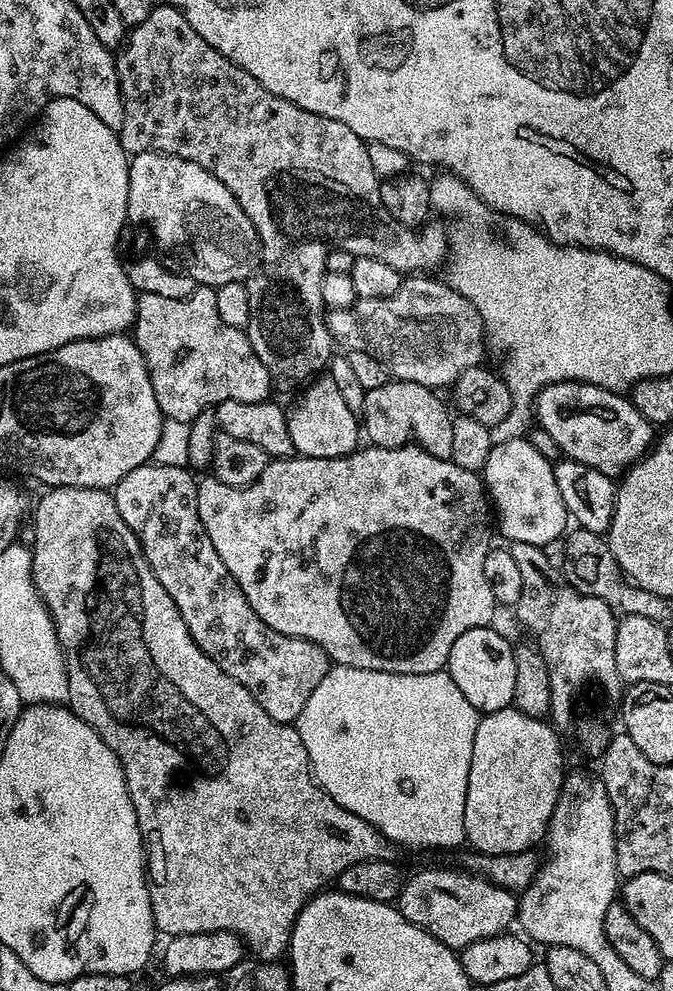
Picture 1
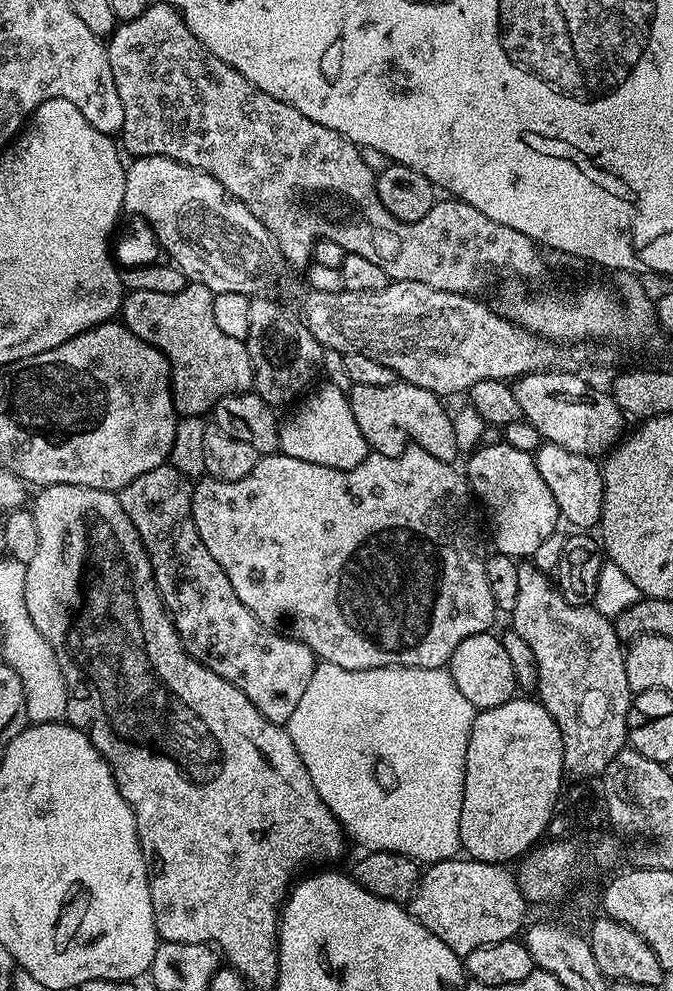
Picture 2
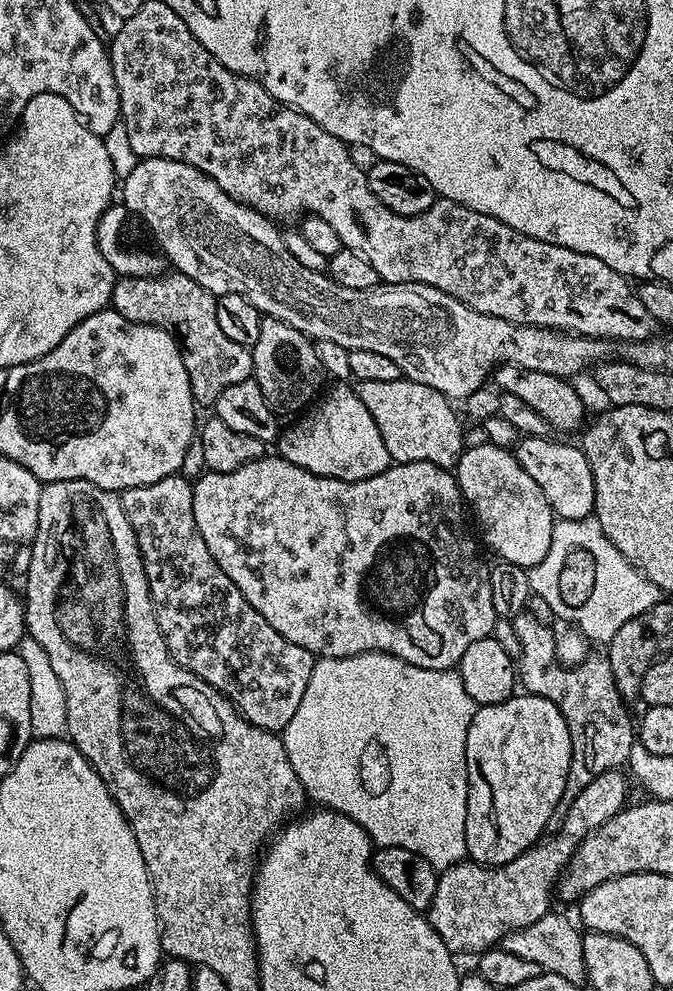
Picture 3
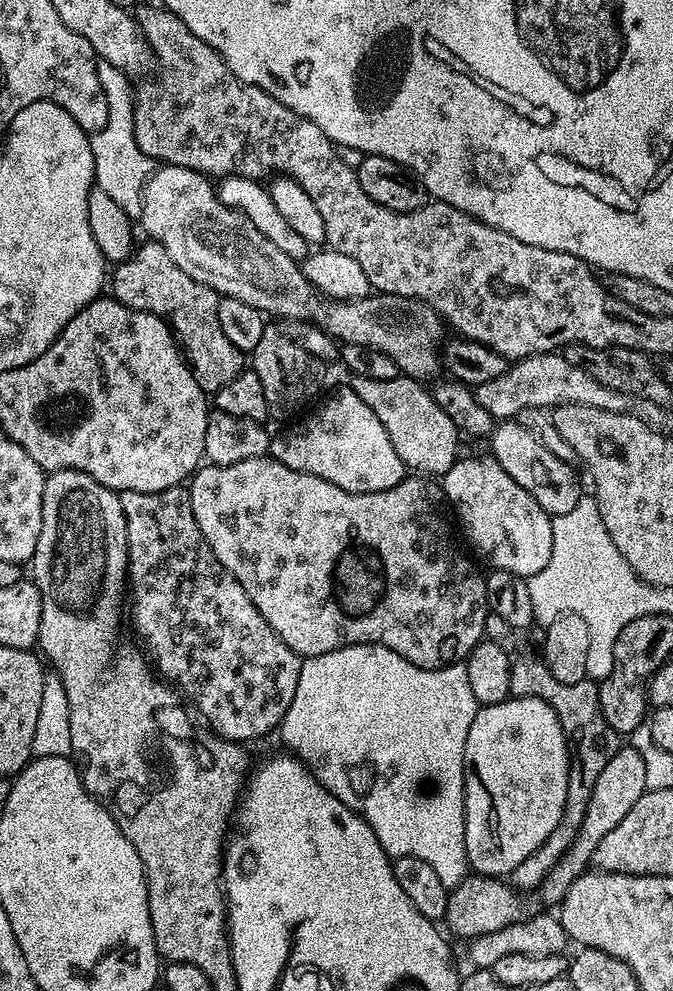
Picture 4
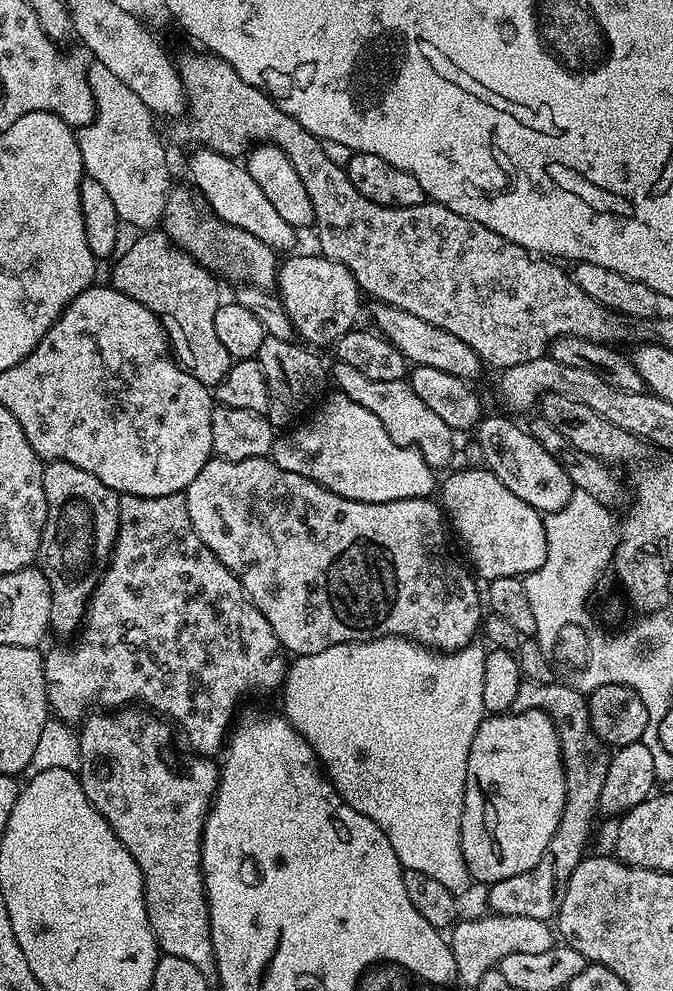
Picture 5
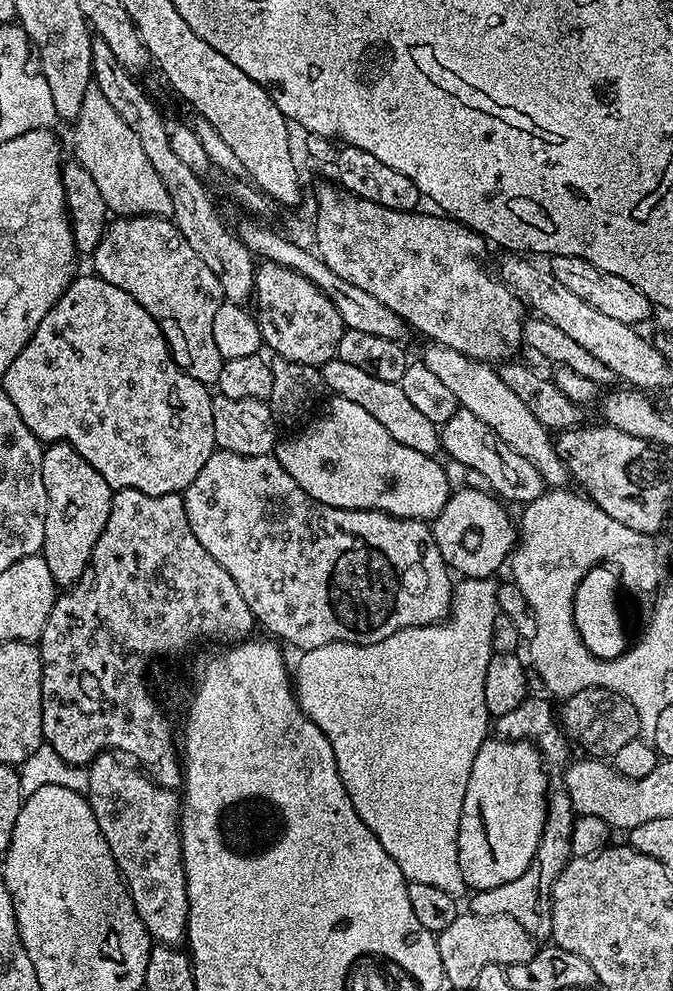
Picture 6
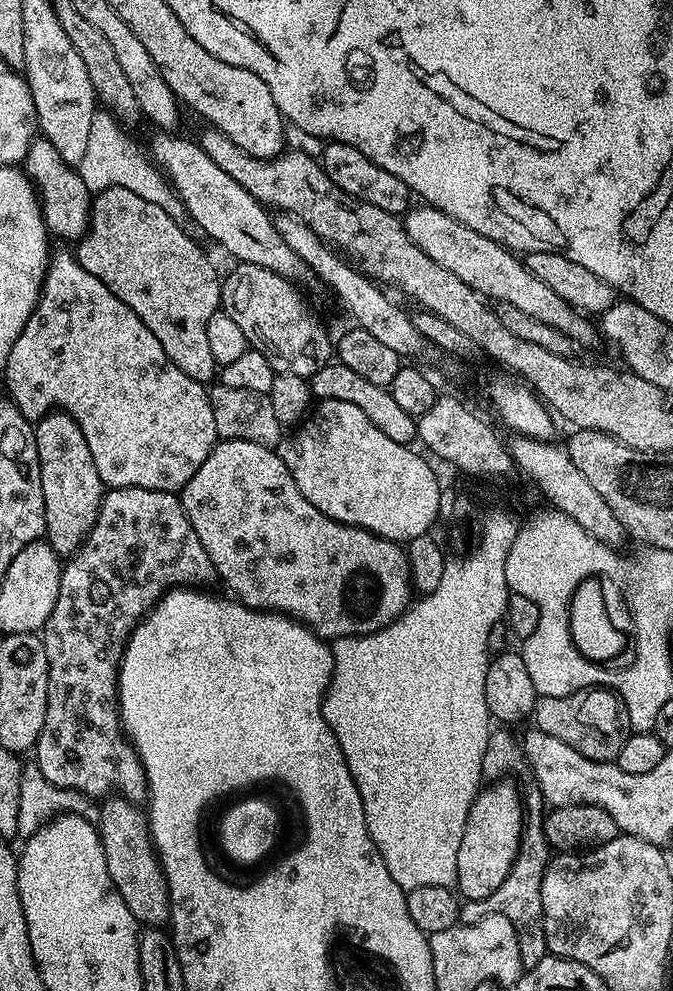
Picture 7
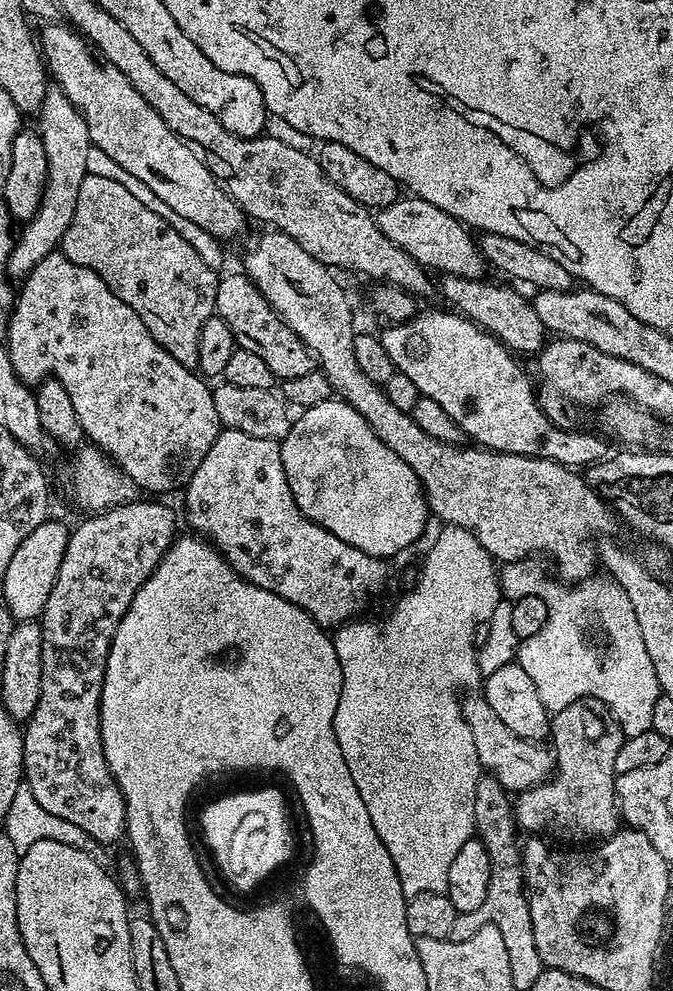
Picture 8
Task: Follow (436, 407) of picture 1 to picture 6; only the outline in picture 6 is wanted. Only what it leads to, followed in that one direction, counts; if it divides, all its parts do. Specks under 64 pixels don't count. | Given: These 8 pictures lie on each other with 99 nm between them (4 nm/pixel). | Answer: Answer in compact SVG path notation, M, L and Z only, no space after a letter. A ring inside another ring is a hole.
M337 359L322 365L320 377L332 396L341 396L362 406L362 410L367 410L388 431L394 442L402 442L402 446L410 446L410 450L418 450L418 454L430 457L435 457L441 451L440 428L406 398L399 384L382 382L382 378L374 378L374 374L366 374L366 370Z

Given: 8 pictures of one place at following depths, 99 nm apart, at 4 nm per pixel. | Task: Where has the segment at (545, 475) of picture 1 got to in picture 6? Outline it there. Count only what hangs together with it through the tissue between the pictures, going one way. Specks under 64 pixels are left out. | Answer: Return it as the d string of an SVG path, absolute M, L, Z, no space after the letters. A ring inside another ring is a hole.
M461 486L449 495L440 515L430 524L449 569L460 571L459 575L469 580L487 580L495 577L503 564L505 567L518 543L518 528L503 507L507 508L484 488Z

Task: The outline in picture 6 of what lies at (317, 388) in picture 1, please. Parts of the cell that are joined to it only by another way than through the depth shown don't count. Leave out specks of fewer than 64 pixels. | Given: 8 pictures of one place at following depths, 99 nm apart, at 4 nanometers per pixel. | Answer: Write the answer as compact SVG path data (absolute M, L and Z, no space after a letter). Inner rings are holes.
M332 396L329 401L324 409L321 407L303 427L296 430L301 432L285 440L284 437L277 439L274 455L282 470L286 470L286 474L290 474L290 478L294 478L294 482L298 482L298 486L310 494L310 498L326 506L371 508L377 512L400 516L403 520L435 520L450 495L448 476L439 464L439 459L418 454L418 450L410 450L410 446L402 446L402 442L394 442L388 431L355 402L341 396Z

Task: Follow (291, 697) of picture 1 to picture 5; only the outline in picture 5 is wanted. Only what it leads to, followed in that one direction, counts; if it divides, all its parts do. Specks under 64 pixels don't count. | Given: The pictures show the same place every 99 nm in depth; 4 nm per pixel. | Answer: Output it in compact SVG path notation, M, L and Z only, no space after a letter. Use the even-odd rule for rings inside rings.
M178 492L165 496L120 496L120 521L116 544L112 547L108 566L91 594L90 607L84 613L79 636L80 641L69 652L64 648L52 648L44 656L44 677L48 683L49 709L65 722L73 722L72 720L80 722L85 719L84 707L87 704L101 704L104 707L101 709L104 710L120 710L125 706L135 705L132 704L135 700L141 700L144 703L141 705L145 709L167 718L177 729L180 727L184 731L185 738L188 739L189 746L196 751L193 753L196 754L212 754L208 752L214 751L216 747L219 749L225 743L233 727L232 715L235 714L236 707L239 706L243 696L252 696L255 692L272 692L275 688L276 691L283 689L284 680L288 676L290 660L281 648L274 630L270 630L270 622L266 622L266 618L262 618L260 611L250 602L235 574L213 554L210 546L202 542L202 538L198 538L190 522L186 498Z

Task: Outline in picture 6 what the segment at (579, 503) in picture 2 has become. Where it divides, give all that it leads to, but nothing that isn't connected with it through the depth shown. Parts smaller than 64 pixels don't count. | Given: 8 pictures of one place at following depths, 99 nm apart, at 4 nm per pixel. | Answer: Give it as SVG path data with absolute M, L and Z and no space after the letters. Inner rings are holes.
M460 408L440 428L440 447L443 455L450 459L457 460L464 470L473 468L482 474L485 485L501 501L513 500L517 506L529 504L534 498L538 498L546 490L543 474L528 458L524 458L518 451L512 449L490 428L486 423L464 408Z

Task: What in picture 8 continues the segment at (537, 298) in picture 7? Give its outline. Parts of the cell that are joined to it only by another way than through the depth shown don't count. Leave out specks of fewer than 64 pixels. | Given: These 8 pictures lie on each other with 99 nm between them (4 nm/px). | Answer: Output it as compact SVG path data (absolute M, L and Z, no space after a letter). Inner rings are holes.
M408 194L379 209L375 217L386 238L390 238L394 246L406 250L406 254L410 254L410 258L417 260L425 270L475 280L485 275L486 261L480 254L479 243L473 233L459 220L446 214L446 210L438 210L438 206L430 206L430 202Z

